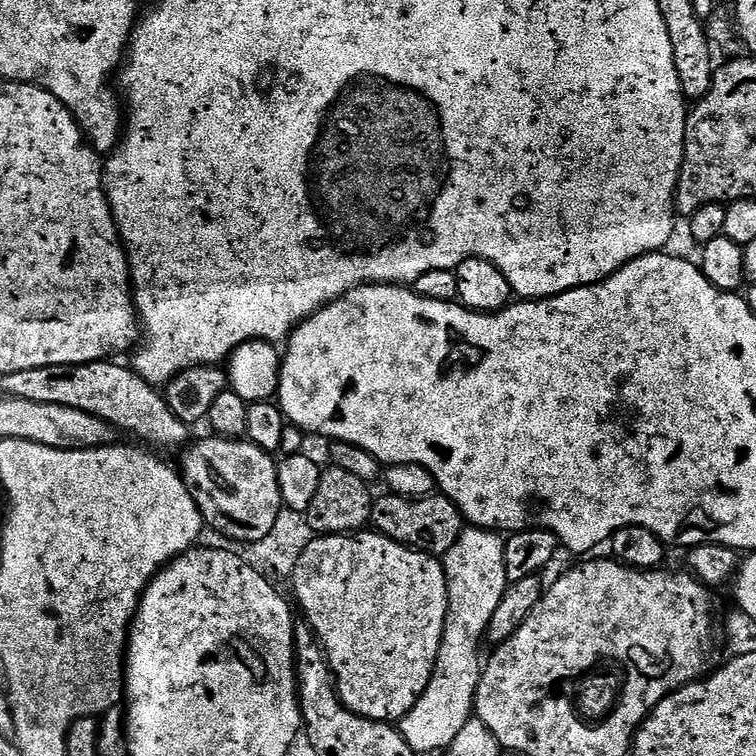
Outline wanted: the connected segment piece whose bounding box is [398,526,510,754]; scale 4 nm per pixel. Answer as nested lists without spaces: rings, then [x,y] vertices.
[[[468,526],[442,557],[448,579],[448,621],[444,640],[440,643],[436,668],[426,690],[398,721],[400,735],[417,754],[451,749],[462,728],[473,719],[482,671],[480,643],[485,643],[490,620],[510,588],[504,561],[505,543],[505,537],[495,530]]]

